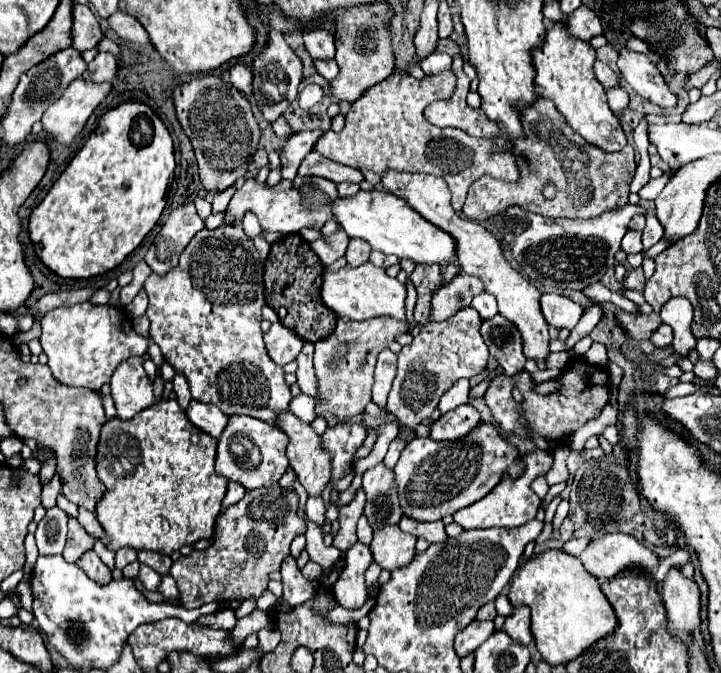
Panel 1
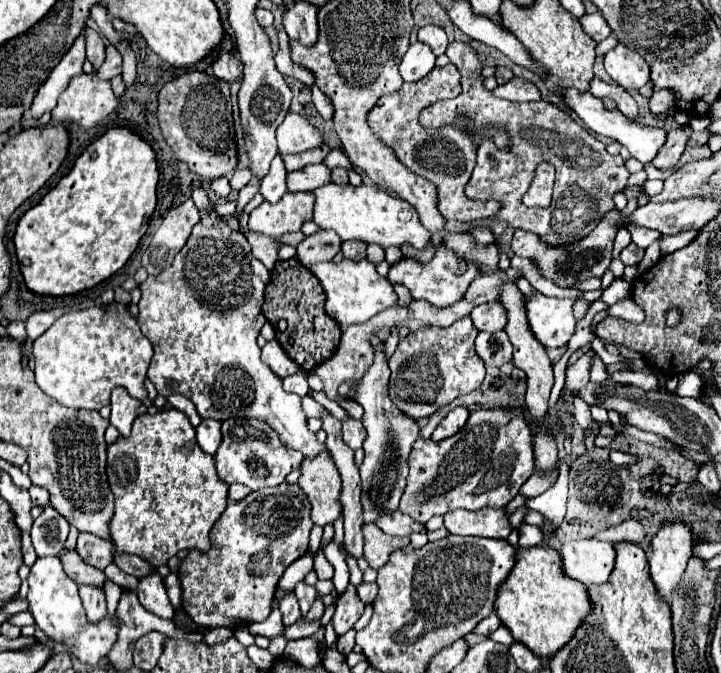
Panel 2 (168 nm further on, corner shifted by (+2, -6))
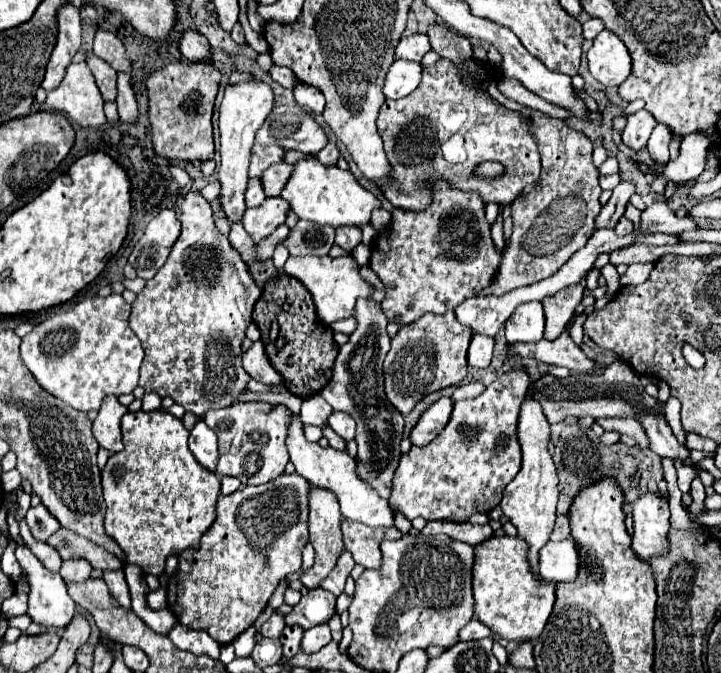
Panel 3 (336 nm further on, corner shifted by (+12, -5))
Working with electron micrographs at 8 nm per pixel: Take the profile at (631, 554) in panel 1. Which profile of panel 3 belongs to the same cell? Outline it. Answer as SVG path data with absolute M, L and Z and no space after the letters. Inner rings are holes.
M572 538L562 542L548 542L540 550L538 572L544 580L554 582L574 582L580 568L580 552L576 552L576 542Z

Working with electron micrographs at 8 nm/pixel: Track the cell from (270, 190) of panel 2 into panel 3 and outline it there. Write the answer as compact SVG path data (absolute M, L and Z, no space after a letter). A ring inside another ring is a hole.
M250 178L248 190L246 190L246 206L260 206L264 202L266 194L260 186L260 178Z

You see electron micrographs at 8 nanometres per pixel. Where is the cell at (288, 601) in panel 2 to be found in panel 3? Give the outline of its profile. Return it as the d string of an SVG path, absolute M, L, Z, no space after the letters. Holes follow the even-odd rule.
M274 612L260 628L262 636L264 638L280 638L282 636L282 630L286 628L286 622L284 622L284 614L280 612Z

